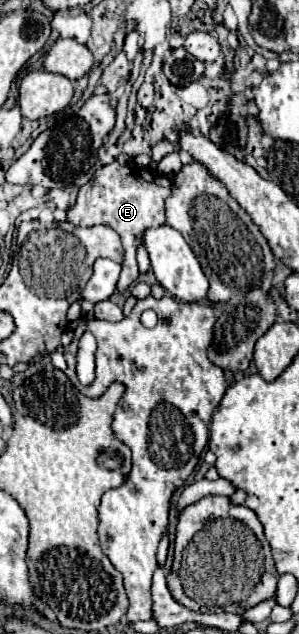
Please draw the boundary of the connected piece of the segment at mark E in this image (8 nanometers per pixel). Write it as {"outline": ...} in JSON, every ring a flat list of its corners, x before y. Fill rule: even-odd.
{"outline":[[111,162,95,172,91,182,87,182,77,196,75,206,69,208,67,220,75,226,109,226,113,228,123,242,123,270,117,282,117,292,127,290,139,278,137,268,137,248,143,246,143,234,147,228,165,224,163,200,173,194,173,180,159,174,153,168,139,168,133,164]]}

